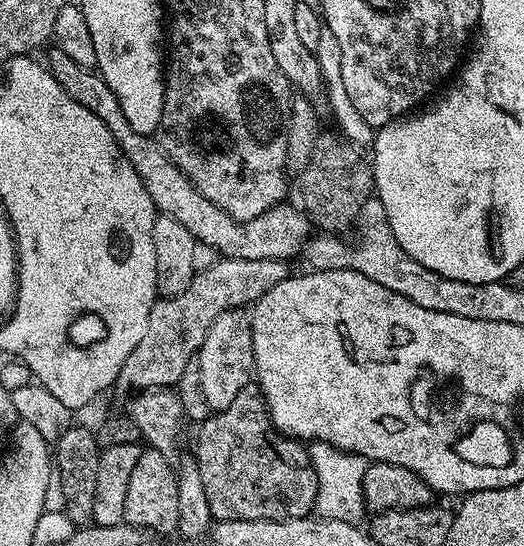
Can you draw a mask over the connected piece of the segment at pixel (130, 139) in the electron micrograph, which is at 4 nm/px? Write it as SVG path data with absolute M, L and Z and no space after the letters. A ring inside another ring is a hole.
M56 48L50 50L47 69L51 72L51 76L55 76L55 80L65 89L67 96L71 96L71 100L83 104L83 108L87 108L87 112L95 112L95 116L99 116L99 120L103 120L103 124L107 124L107 128L111 132L111 136L115 136L123 156L127 156L127 160L131 160L131 168L135 168L135 172L139 172L139 180L143 180L153 205L164 217L179 220L183 224L183 228L187 228L187 232L191 232L191 236L196 242L213 247L223 258L293 260L296 254L298 257L304 251L305 243L311 237L311 223L296 205L294 205L295 207L289 206L290 204L273 206L267 212L263 212L263 216L255 216L255 220L247 220L246 222L237 222L231 216L227 216L227 212L223 212L215 204L211 204L211 200L207 200L207 196L203 196L203 192L197 190L193 181L169 159L168 154L161 149L156 141L151 140L150 135L135 132L135 128L131 128L131 124L127 124L127 120L119 108L119 100L115 100L115 92L111 92L111 88L107 88L107 84L101 79L100 74L75 64L75 60L71 60L71 56L67 56L67 52Z

